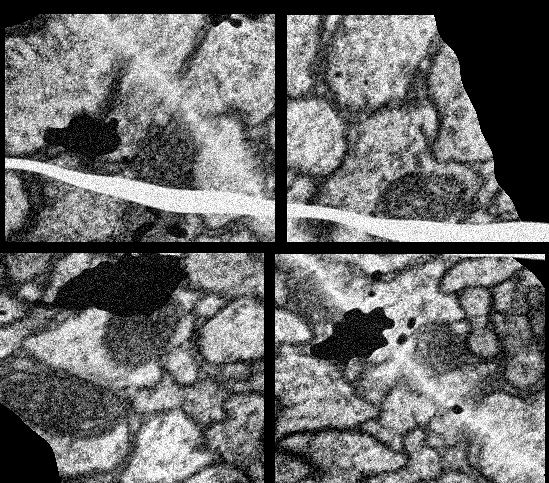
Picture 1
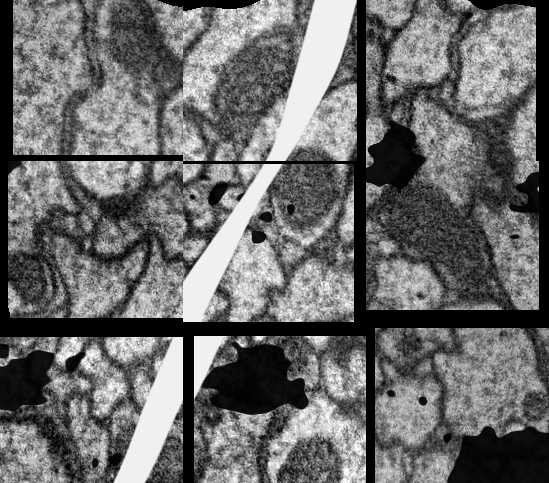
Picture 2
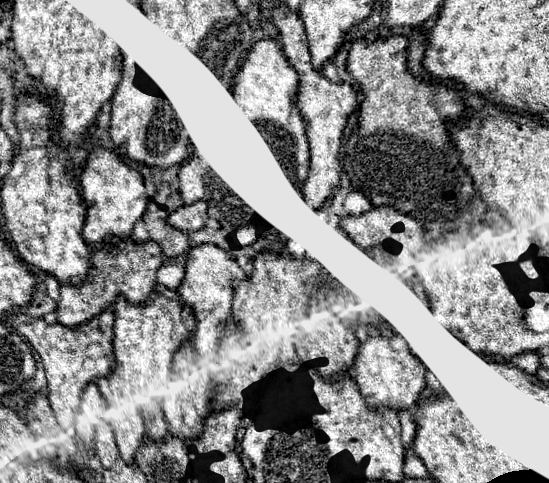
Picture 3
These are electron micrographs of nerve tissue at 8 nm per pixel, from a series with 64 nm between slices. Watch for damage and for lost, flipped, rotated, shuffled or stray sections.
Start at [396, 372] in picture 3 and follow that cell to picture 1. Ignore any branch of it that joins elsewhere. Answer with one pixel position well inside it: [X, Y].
[309, 136]

